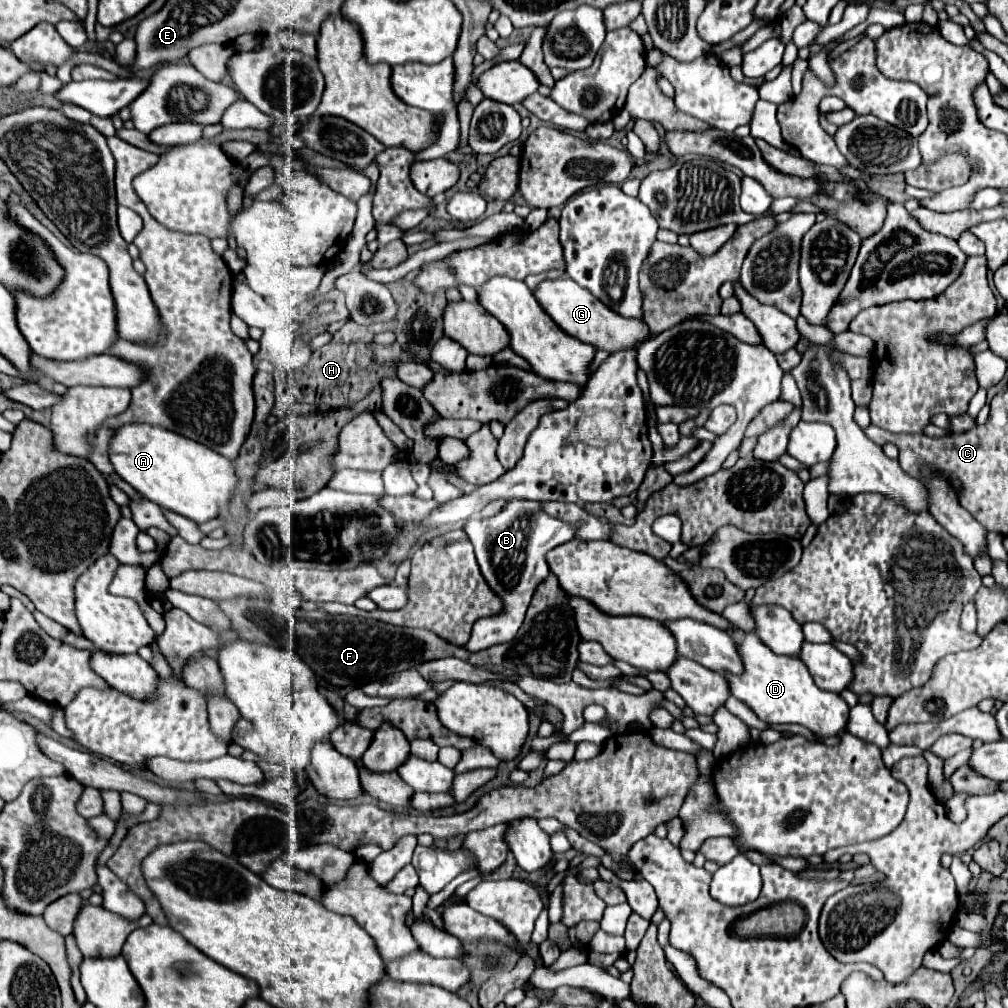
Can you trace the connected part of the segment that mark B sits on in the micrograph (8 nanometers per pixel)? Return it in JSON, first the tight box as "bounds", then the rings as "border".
{"bounds":[464,501,574,651],"border":[[[510,501],[506,507],[490,519],[470,519],[464,527],[468,533],[480,571],[492,591],[502,599],[502,611],[498,615],[482,617],[474,623],[470,639],[466,643],[468,651],[480,651],[496,643],[512,641],[522,625],[526,609],[530,605],[534,587],[548,575],[546,553],[574,537],[574,527],[546,515],[540,501]]]}

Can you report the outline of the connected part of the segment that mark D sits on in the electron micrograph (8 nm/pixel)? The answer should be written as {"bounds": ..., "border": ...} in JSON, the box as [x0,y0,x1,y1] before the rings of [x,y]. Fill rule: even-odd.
{"bounds":[730,633,850,737],"border":[[[746,633],[740,643],[740,651],[746,663],[746,673],[738,679],[730,679],[730,691],[744,701],[766,723],[798,723],[808,727],[818,737],[832,737],[846,731],[850,707],[840,695],[830,695],[816,687],[808,667],[794,657],[776,655],[766,647],[758,635]]]}

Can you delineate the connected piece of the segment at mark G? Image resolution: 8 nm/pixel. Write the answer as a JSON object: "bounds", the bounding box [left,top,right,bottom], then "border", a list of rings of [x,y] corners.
{"bounds":[534,277,648,353],"border":[[[568,277],[556,279],[556,281],[544,281],[534,291],[534,297],[542,305],[544,311],[566,331],[568,335],[580,339],[582,343],[590,343],[596,349],[602,349],[606,353],[614,353],[618,349],[630,349],[644,339],[648,339],[648,325],[642,319],[622,317],[614,313],[610,307],[606,307],[600,299],[596,299],[590,291],[582,289],[578,283],[574,283]]]}

